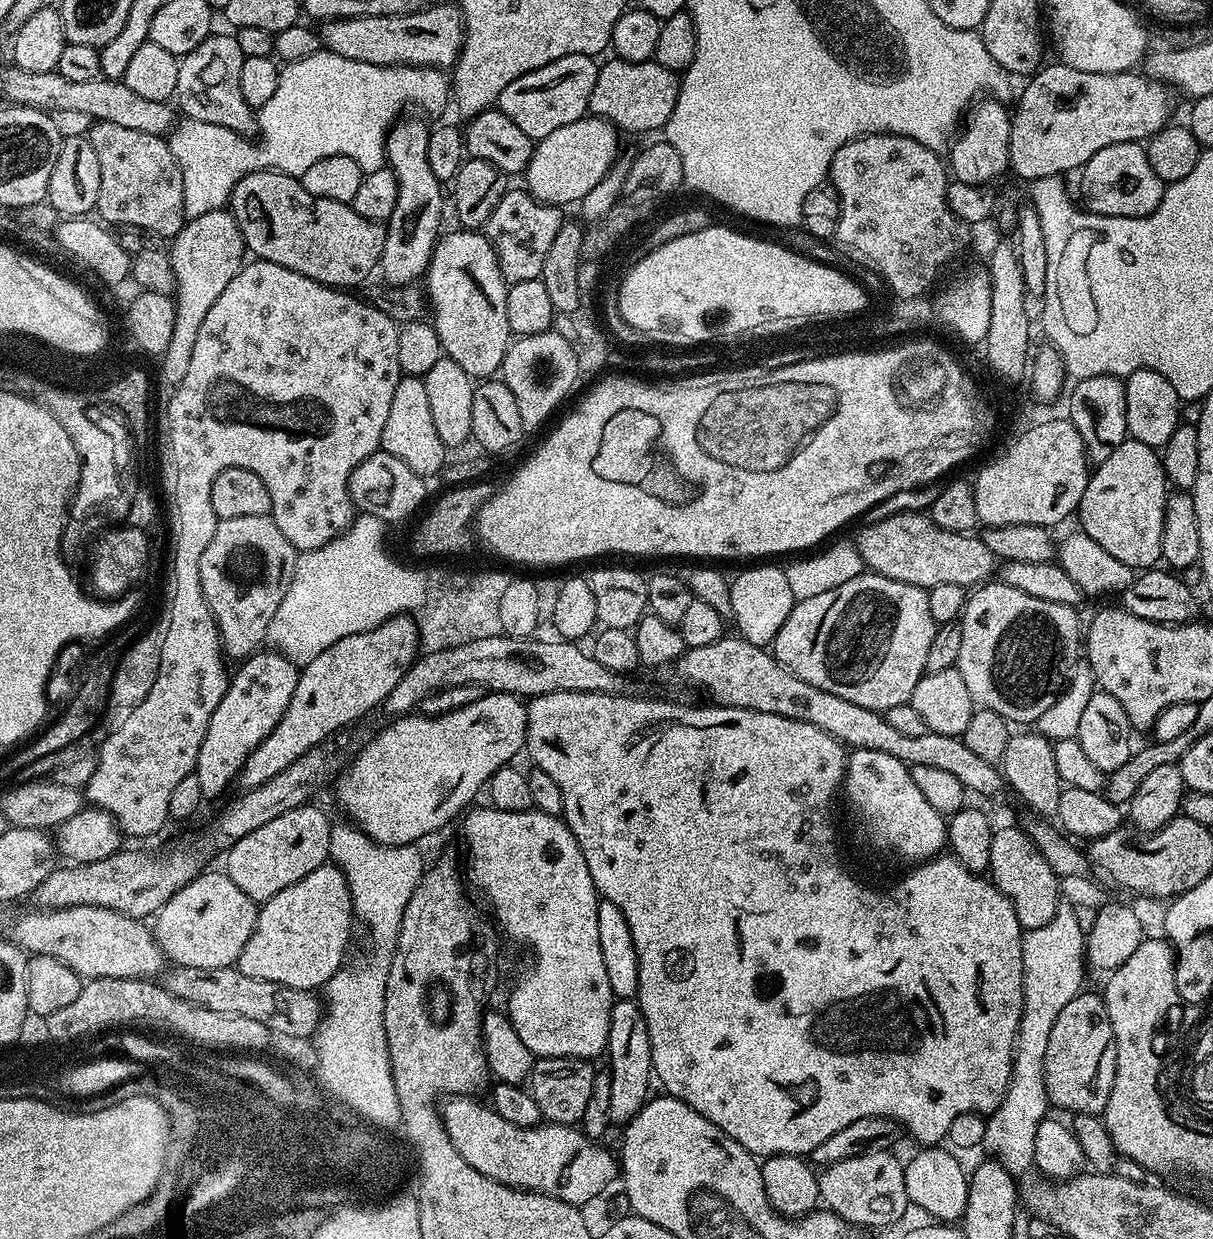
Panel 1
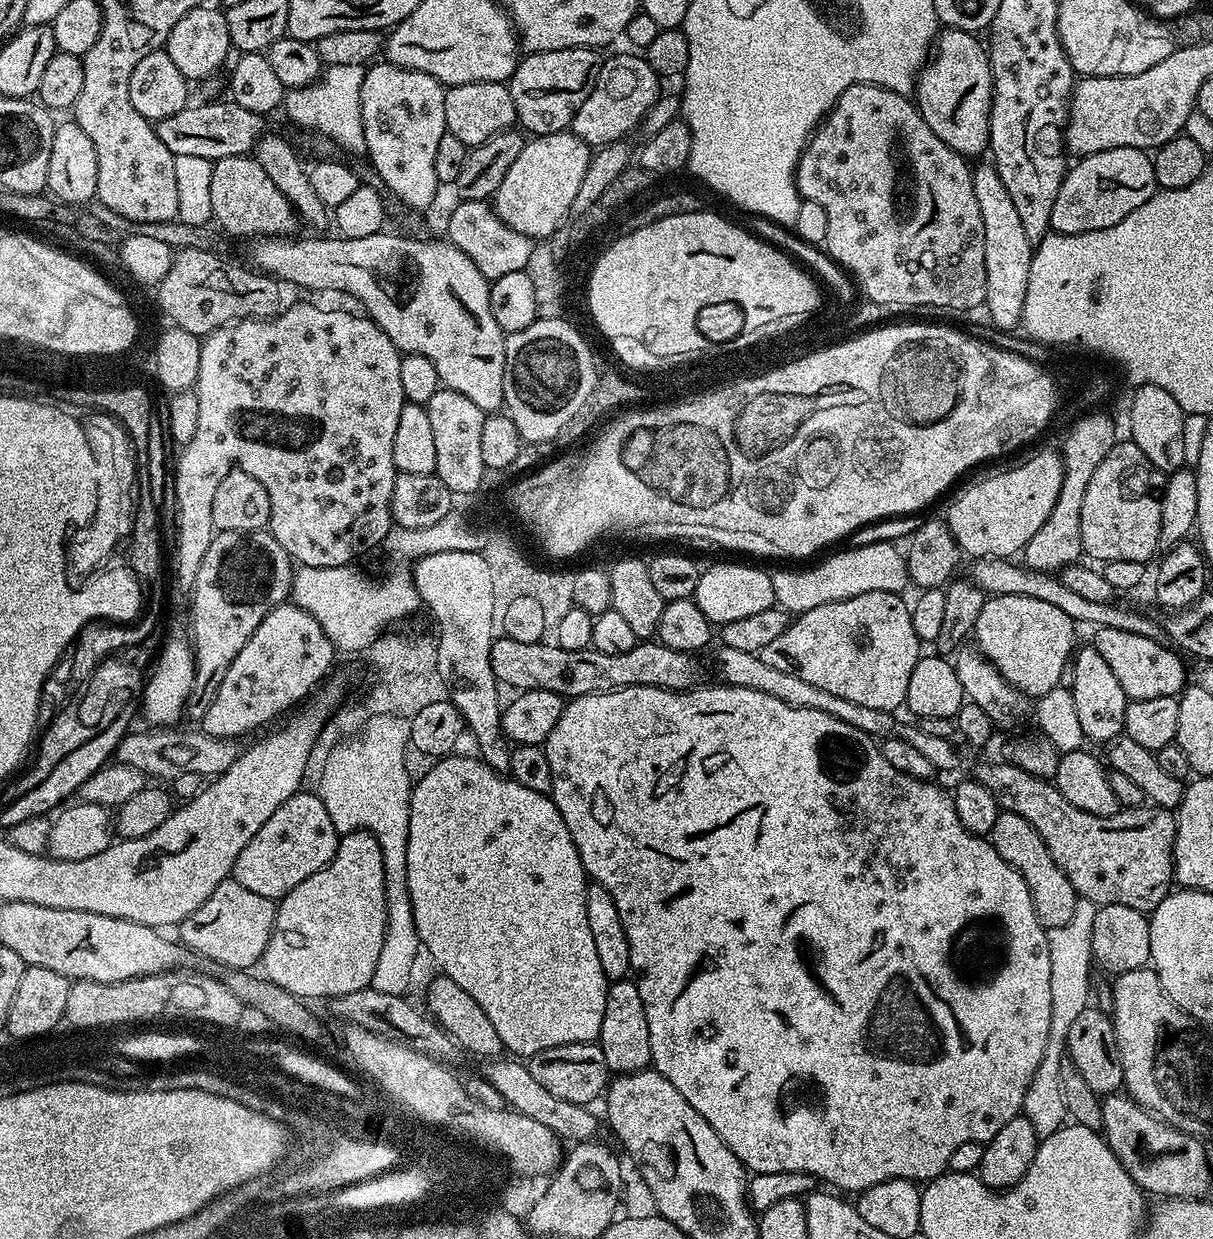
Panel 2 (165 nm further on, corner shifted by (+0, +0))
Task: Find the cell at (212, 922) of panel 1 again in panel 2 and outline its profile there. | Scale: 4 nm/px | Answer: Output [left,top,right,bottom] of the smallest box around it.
[178,879,277,969]

